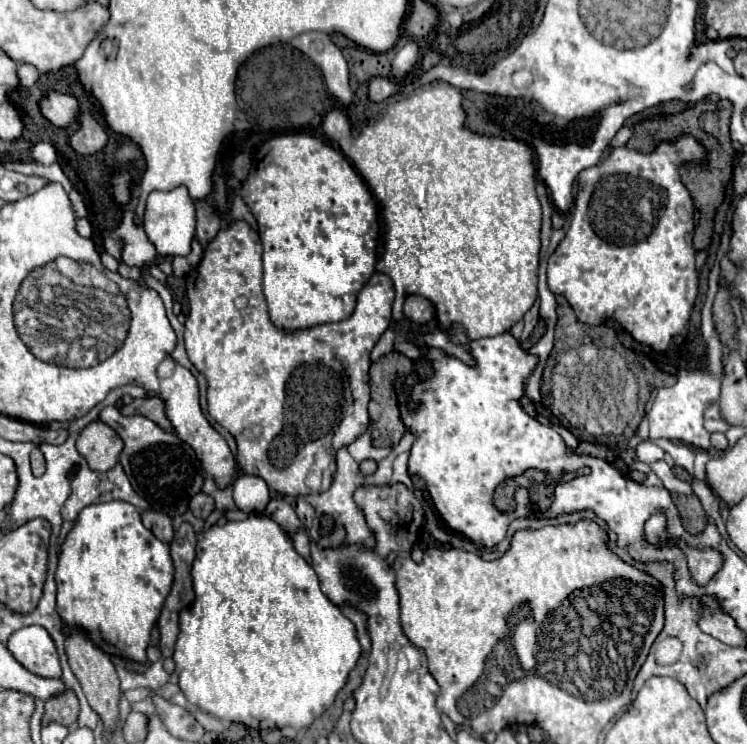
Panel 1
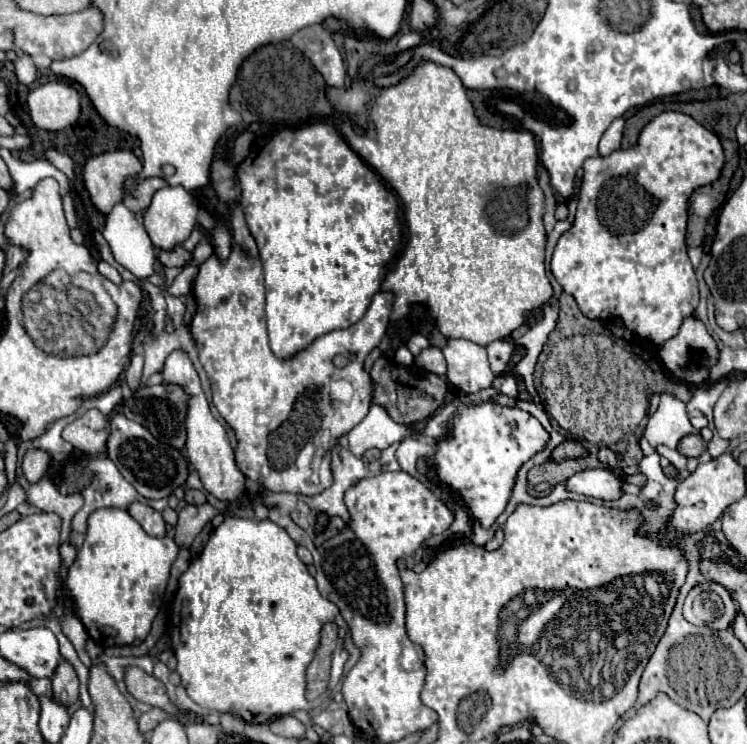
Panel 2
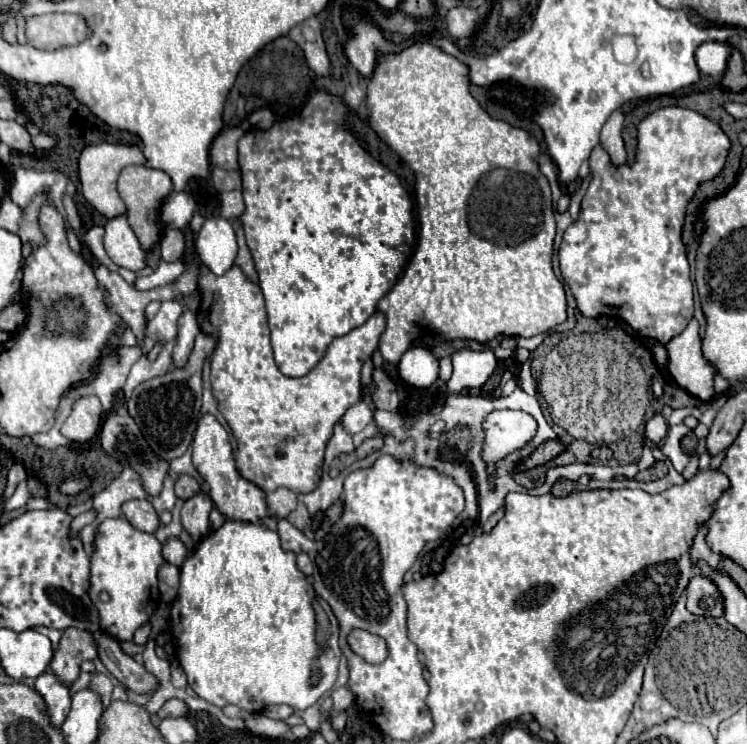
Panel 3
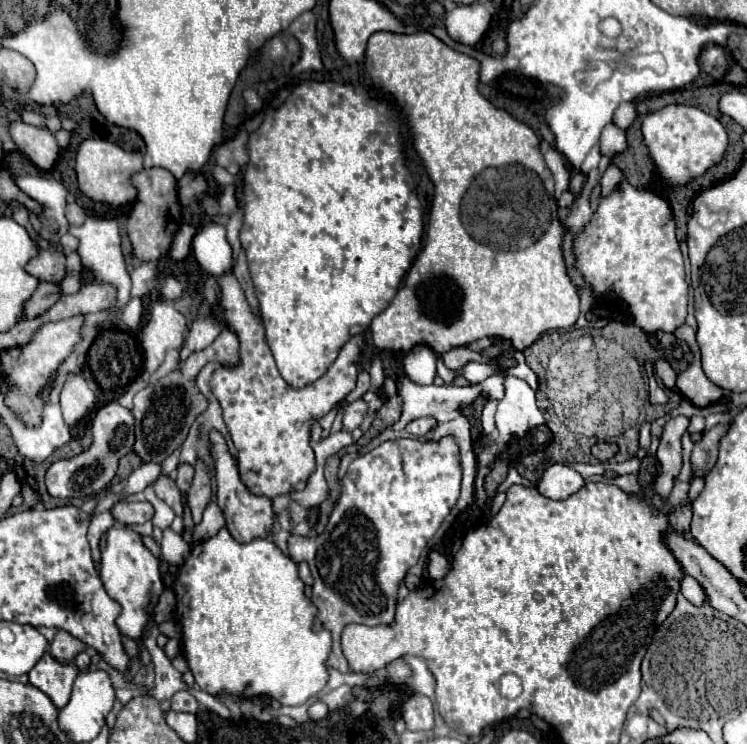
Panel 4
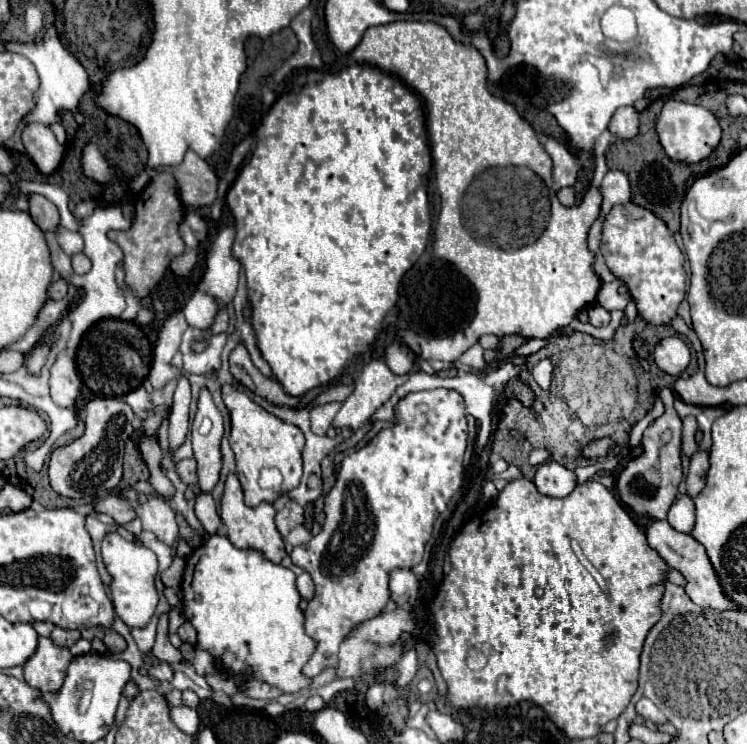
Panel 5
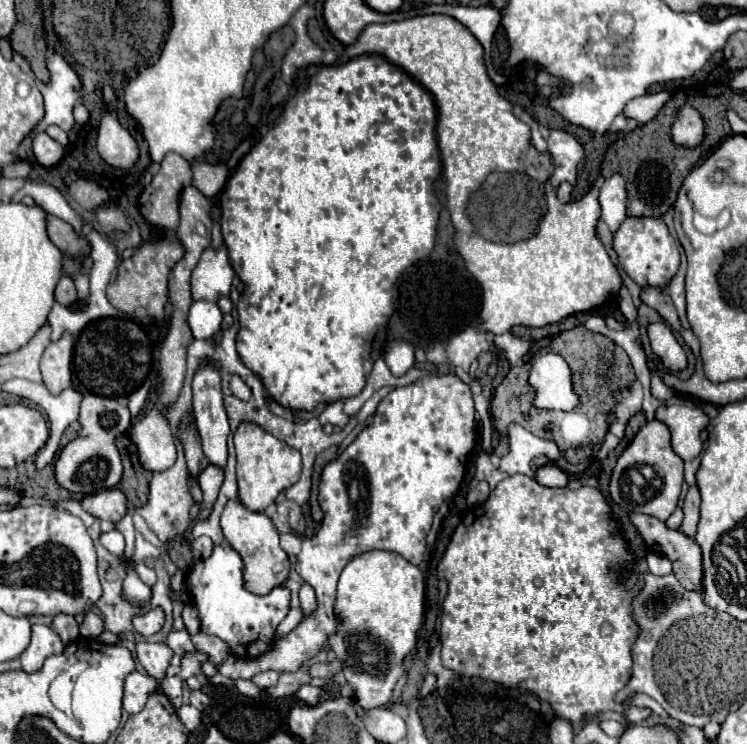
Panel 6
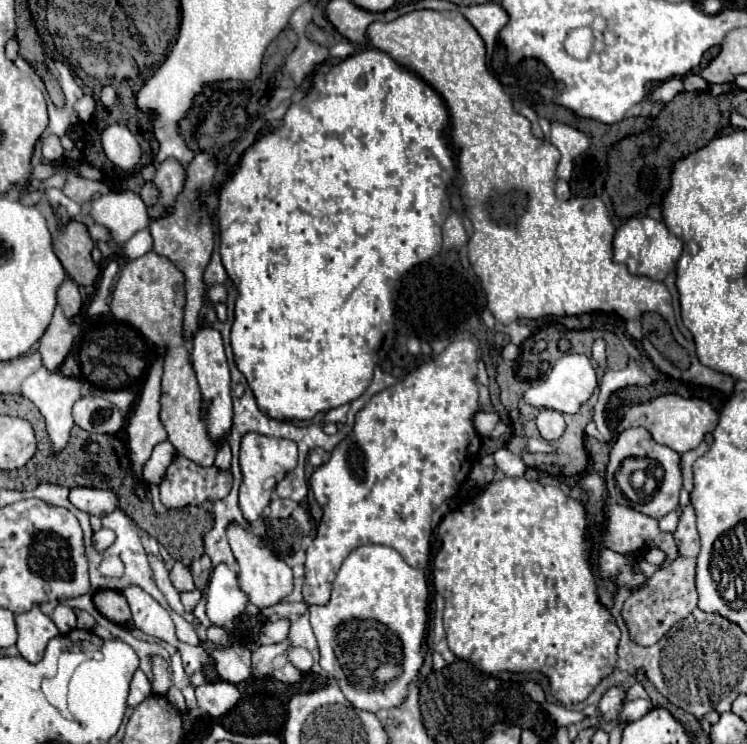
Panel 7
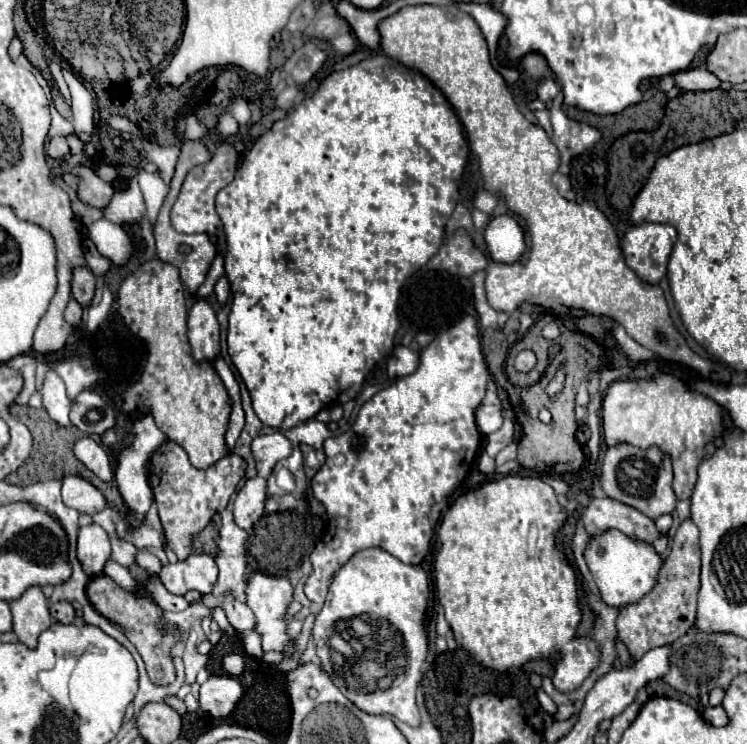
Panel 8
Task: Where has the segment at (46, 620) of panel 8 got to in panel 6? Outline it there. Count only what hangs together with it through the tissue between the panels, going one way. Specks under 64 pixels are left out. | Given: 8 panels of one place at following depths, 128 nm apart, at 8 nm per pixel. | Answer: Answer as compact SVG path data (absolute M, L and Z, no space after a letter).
M32 624L32 640L30 646L20 654L22 670L24 672L36 672L42 668L44 660L52 654L62 652L64 644L56 632L46 624Z

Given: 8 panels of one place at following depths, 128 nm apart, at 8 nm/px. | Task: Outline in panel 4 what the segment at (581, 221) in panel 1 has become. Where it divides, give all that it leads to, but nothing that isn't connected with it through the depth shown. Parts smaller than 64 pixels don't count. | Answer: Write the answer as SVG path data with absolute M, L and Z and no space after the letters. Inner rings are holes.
M668 104L658 112L648 114L642 120L642 134L648 144L650 156L656 162L664 184L686 184L688 180L704 174L708 168L720 162L728 136L724 126L710 114L702 112L696 106ZM610 122L604 128L602 138L600 138L600 150L602 150L602 154L614 156L616 152L620 152L624 148L626 148L626 130L622 130L614 122ZM622 182L608 198L604 198L594 212L590 224L576 238L576 266L582 270L586 282L596 290L598 302L604 302L604 294L612 288L622 300L622 304L632 312L634 324L644 332L674 332L686 320L688 308L688 284L684 274L684 260L680 244L676 240L676 224L668 202L662 196L656 196L650 190L632 188L628 182Z

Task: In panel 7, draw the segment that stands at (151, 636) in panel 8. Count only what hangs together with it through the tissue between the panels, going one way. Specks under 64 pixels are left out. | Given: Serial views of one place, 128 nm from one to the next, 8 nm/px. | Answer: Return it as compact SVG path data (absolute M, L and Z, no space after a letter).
M112 590L94 592L94 604L108 620L122 624L122 626L128 626L128 628L134 628L128 602L120 592L112 592Z

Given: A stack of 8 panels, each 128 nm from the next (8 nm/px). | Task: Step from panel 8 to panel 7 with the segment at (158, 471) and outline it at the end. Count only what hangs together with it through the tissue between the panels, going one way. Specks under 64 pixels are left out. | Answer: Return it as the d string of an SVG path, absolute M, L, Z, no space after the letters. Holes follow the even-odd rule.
M176 454L160 482L160 500L168 510L182 510L186 506L198 506L202 502L218 502L228 496L232 488L232 480L234 478L230 470L222 470L218 466L202 468L202 466L196 466L192 460ZM176 560L174 568L170 570L170 578L172 578L172 584L178 592L192 592L196 588L194 582L192 582L192 576L188 572L188 568L182 564L182 560Z

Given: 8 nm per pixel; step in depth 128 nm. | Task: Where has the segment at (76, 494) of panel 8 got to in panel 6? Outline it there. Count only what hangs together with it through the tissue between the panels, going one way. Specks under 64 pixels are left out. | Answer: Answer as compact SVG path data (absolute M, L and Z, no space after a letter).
M102 490L98 494L82 498L82 508L94 518L118 522L126 514L126 498L120 490Z

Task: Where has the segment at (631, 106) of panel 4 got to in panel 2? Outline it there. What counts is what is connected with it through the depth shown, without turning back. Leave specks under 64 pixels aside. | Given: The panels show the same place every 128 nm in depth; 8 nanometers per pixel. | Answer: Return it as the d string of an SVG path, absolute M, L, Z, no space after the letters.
M616 118L600 138L600 152L614 152L620 148L622 142L622 130L624 130L624 120Z

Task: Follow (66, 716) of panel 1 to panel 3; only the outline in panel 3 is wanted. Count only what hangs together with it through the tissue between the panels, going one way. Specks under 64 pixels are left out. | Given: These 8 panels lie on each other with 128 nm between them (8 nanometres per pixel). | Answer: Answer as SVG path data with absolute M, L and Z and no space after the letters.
M66 628L58 648L54 650L50 670L66 684L72 684L80 674L82 660L94 660L96 646L90 632L82 632L78 628Z

